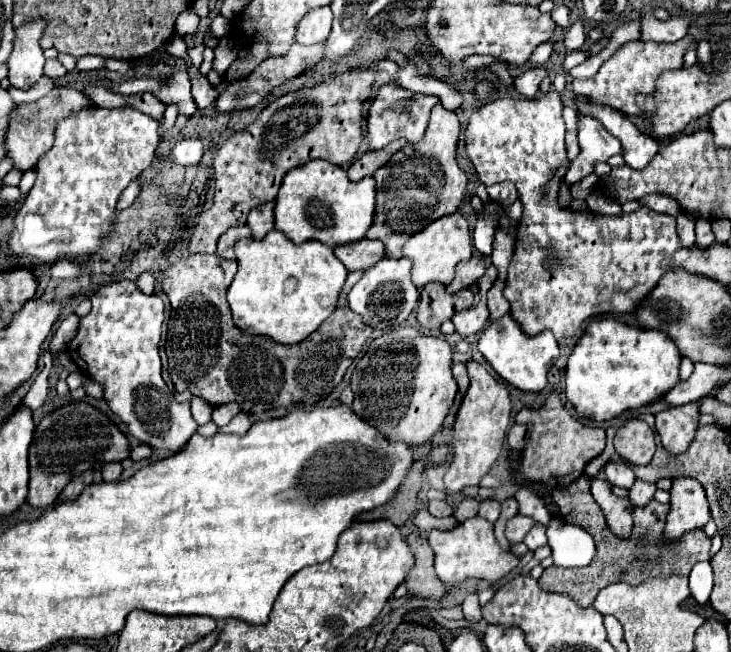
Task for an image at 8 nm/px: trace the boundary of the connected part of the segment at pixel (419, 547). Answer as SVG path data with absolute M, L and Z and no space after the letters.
M409 534L407 544L415 556L413 568L407 572L405 584L411 594L421 598L441 598L445 594L443 582L435 576L433 570L433 552L427 544L427 540L419 538L419 534Z

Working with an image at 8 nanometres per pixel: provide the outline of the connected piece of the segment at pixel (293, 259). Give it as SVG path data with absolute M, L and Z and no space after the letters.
M271 230L261 240L241 238L235 244L235 254L239 270L227 292L227 302L239 330L269 336L279 344L297 344L315 332L335 310L347 268L327 244L317 240L293 244L283 232Z

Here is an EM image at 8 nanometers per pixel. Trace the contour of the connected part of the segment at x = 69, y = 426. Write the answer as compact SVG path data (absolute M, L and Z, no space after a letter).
M69 402L47 414L35 430L29 448L29 494L31 506L51 506L71 478L89 470L95 462L121 462L129 458L129 442L121 430L87 402Z

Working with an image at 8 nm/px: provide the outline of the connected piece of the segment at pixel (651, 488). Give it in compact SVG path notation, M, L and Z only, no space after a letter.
M635 480L635 484L629 488L629 500L633 506L645 506L653 494L655 494L655 484L643 482L643 480Z

